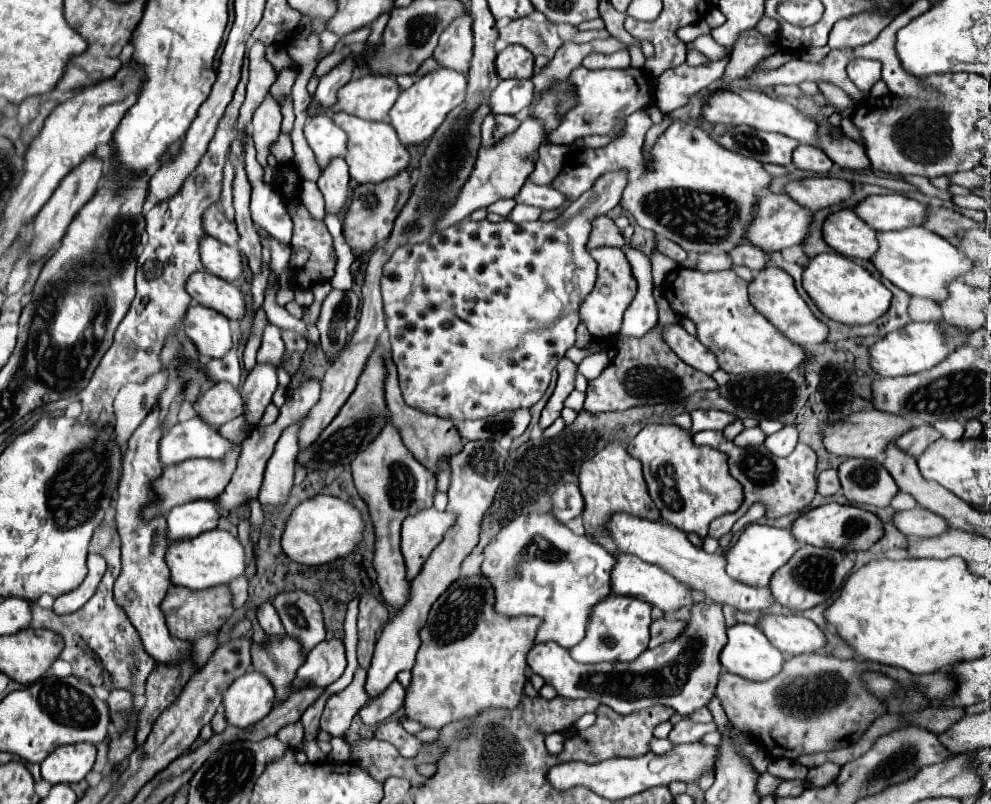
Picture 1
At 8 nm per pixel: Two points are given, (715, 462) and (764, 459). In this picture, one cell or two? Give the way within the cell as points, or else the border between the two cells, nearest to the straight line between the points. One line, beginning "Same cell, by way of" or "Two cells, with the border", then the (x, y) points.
Two cells, with the border (693, 437), (693, 441), (697, 445), (710, 446), (710, 448), (715, 448), (727, 456), (730, 474), (743, 486), (743, 500)

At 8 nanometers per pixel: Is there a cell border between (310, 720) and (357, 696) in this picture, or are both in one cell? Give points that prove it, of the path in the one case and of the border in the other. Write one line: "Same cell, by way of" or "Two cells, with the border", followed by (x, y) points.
Two cells, with the border (321, 728), (321, 718), (322, 712), (324, 712), (324, 706), (326, 706), (328, 698), (332, 696)

